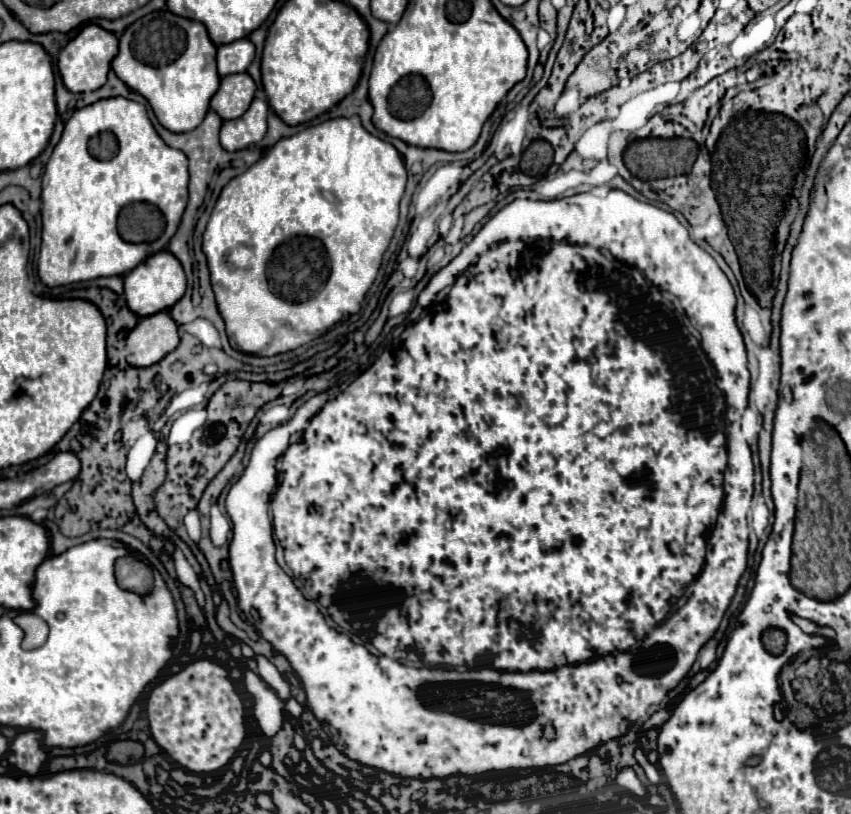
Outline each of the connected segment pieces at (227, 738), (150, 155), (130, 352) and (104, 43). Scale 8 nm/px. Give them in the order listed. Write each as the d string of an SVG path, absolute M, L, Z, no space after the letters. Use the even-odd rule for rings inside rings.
M199 660L177 676L153 688L147 702L149 728L155 742L189 772L215 772L223 768L245 740L245 712L225 668Z
M117 96L75 110L65 124L63 136L59 144L53 148L53 154L41 178L43 230L41 230L41 254L37 264L37 274L41 282L53 288L83 280L95 280L103 276L125 276L135 266L145 262L151 254L165 250L169 240L177 232L183 210L187 206L187 182L189 182L187 156L181 150L169 148L159 138L151 120L147 118L147 110L143 104ZM129 202L135 202L135 212L119 214L119 210Z
M167 312L141 318L137 328L127 336L125 356L135 368L147 368L163 360L179 346L179 330Z
M89 24L85 26L61 52L59 52L59 58L57 58L57 68L61 72L61 78L63 78L63 84L69 92L73 94L79 94L79 92L93 92L97 88L101 88L107 80L107 74L109 74L109 68L111 68L111 60L115 58L117 54L117 38L95 26L95 24Z

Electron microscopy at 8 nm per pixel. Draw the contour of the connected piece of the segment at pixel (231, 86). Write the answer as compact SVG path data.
M247 72L225 76L221 78L221 88L217 90L217 96L213 96L211 100L211 110L215 110L223 120L233 120L241 116L245 108L249 108L253 96L255 82Z

